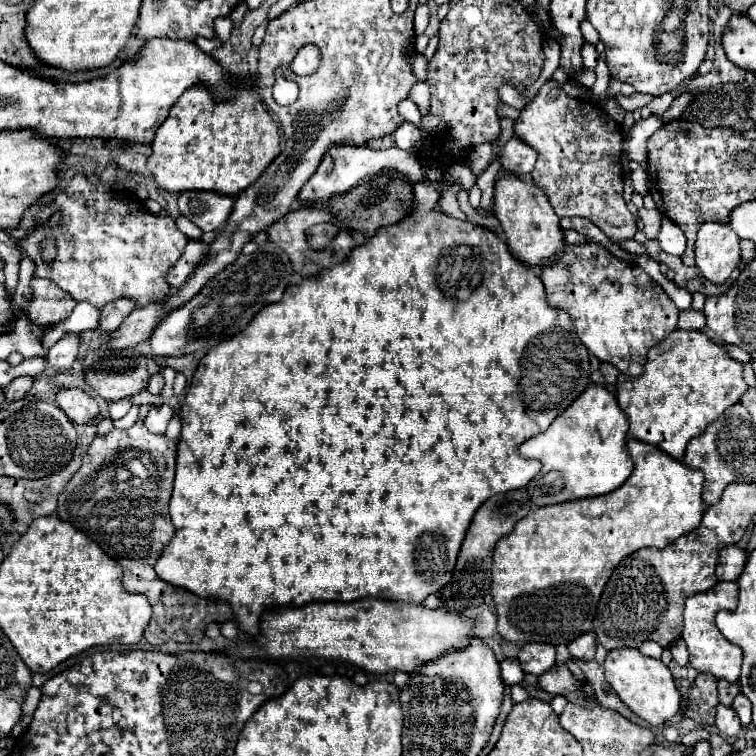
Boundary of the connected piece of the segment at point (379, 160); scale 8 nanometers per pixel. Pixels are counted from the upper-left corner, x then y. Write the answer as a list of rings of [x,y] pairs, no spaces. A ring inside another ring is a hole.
[[[331,145],[323,161],[319,163],[317,171],[311,175],[311,179],[303,185],[299,193],[299,203],[303,201],[315,201],[315,199],[329,199],[339,193],[347,193],[355,185],[367,181],[371,175],[375,175],[379,169],[397,169],[401,173],[407,173],[413,181],[419,181],[425,175],[425,167],[421,167],[419,157],[415,151],[403,151],[403,149],[371,149],[369,145]]]

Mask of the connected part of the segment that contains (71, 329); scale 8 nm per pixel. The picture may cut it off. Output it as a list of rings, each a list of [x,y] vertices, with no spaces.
[[[77,301],[71,317],[61,321],[59,325],[53,325],[45,337],[43,337],[43,347],[51,349],[55,341],[59,341],[67,333],[81,333],[87,329],[95,329],[99,323],[99,309],[95,309],[89,301]]]

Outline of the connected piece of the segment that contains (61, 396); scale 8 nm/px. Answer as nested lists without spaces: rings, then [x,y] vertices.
[[[61,389],[57,393],[57,407],[61,407],[73,423],[89,423],[99,413],[97,401],[81,389]]]

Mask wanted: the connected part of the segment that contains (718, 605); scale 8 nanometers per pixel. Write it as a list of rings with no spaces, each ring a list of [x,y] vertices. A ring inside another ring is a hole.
[[[719,581],[713,589],[687,597],[687,601],[685,601],[685,627],[681,633],[681,637],[689,649],[689,665],[693,669],[697,669],[699,673],[711,673],[717,679],[727,679],[729,683],[737,683],[737,679],[739,679],[743,651],[737,645],[729,643],[721,635],[721,631],[715,625],[715,615],[723,609],[733,611],[735,607],[737,607],[737,581],[733,581],[733,583]]]

